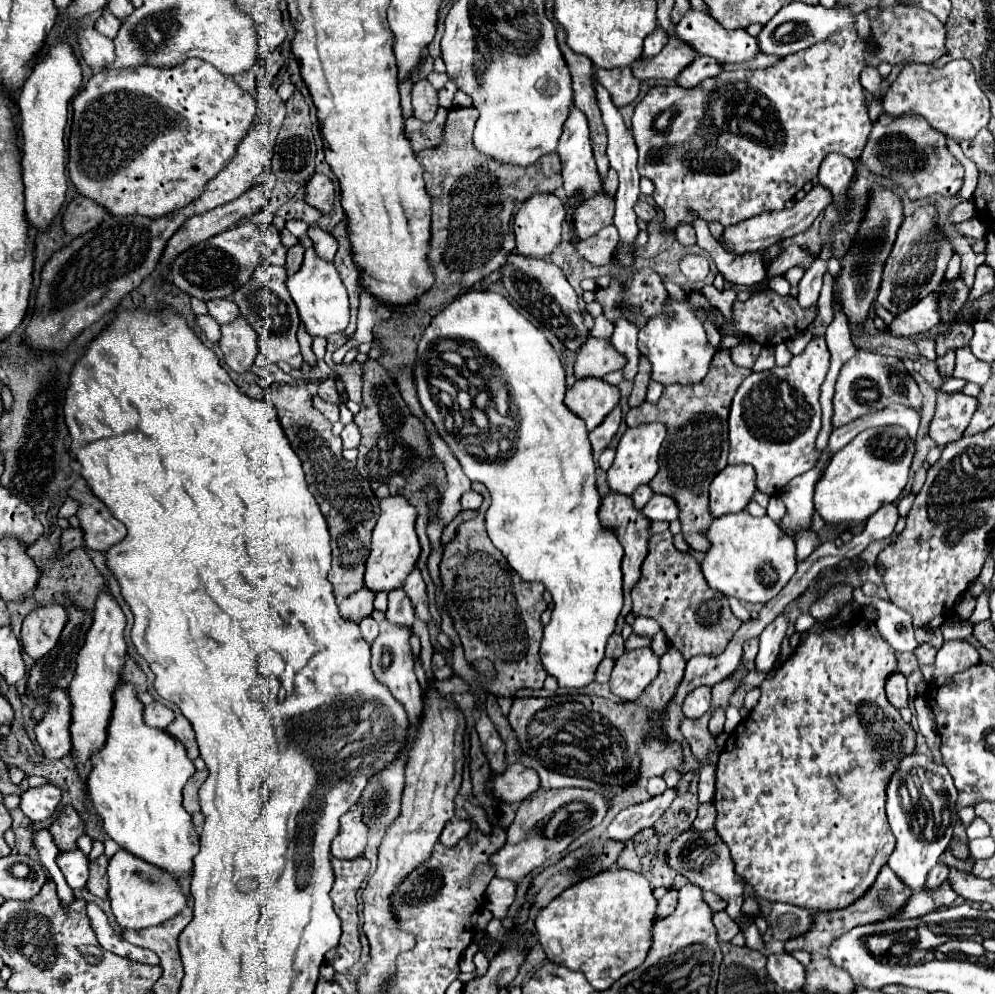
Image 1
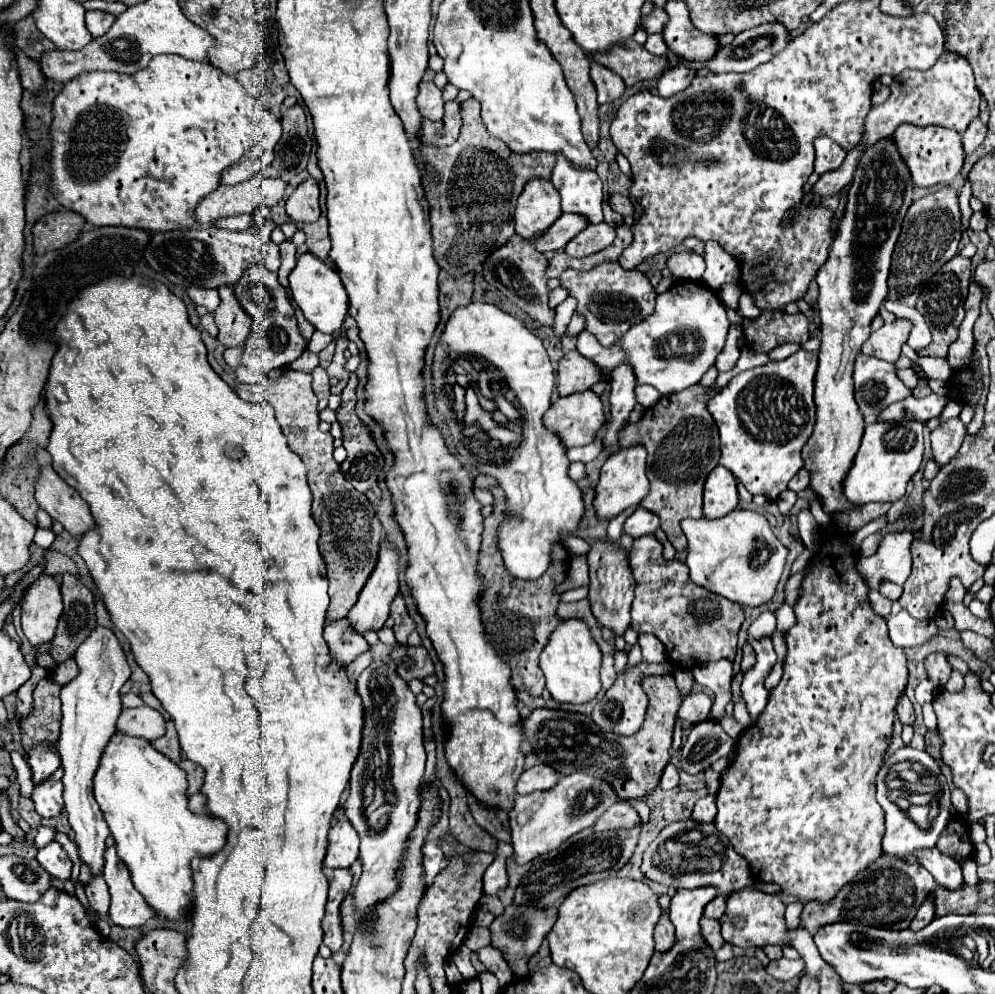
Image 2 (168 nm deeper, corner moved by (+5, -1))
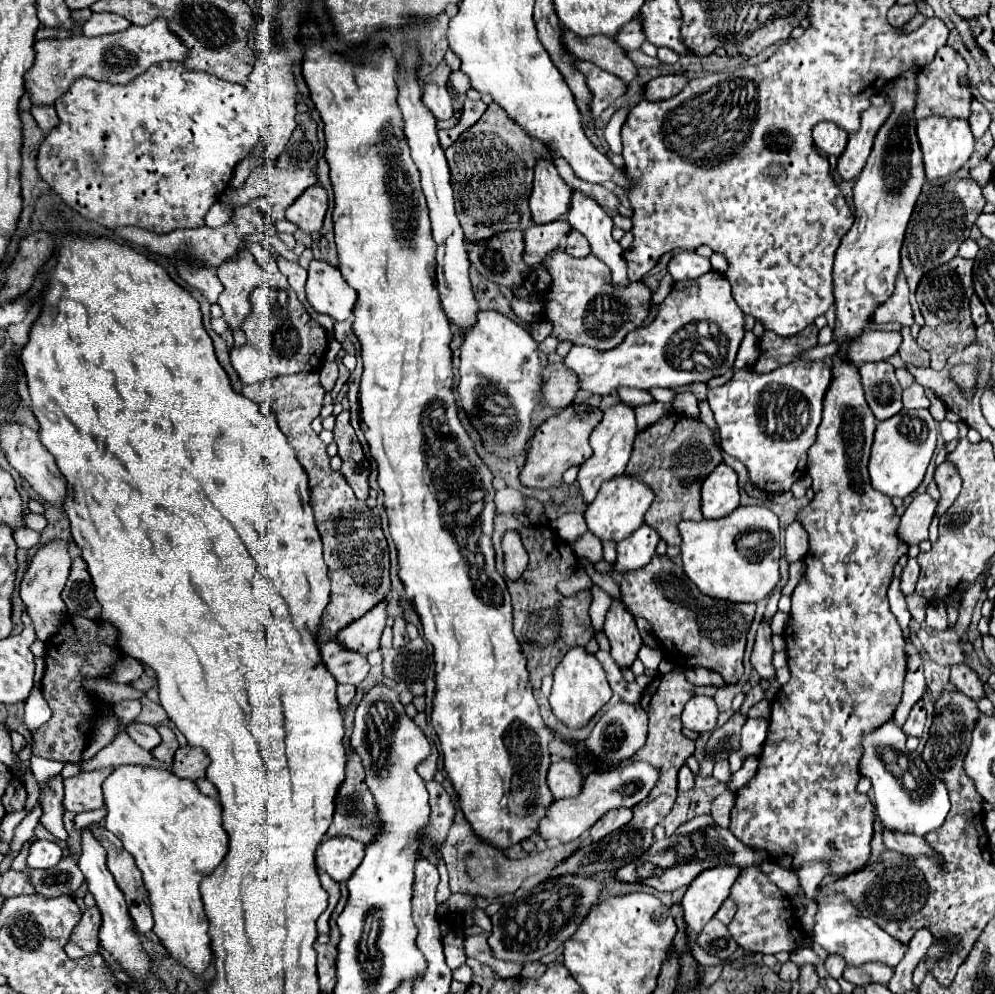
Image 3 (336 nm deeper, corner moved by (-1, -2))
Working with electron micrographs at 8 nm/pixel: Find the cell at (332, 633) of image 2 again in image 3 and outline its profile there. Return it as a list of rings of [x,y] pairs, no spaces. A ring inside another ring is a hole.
[[[337,640],[323,642],[319,650],[325,666],[337,678],[339,684],[359,684],[369,672],[367,656],[355,650],[343,648]]]

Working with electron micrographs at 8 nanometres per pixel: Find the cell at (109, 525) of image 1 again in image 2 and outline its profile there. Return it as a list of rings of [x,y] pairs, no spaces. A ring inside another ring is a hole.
[[[51,465],[41,467],[41,477],[37,477],[35,483],[35,499],[39,509],[47,511],[75,537],[81,537],[89,527],[93,527],[89,505],[83,503],[77,491],[69,487]]]

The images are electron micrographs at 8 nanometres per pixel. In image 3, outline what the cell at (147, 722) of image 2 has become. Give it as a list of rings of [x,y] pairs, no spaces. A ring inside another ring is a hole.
[[[137,722],[137,724],[131,724],[127,728],[127,732],[145,750],[153,750],[161,742],[161,736],[159,736],[159,732],[157,732],[157,728],[153,724]]]

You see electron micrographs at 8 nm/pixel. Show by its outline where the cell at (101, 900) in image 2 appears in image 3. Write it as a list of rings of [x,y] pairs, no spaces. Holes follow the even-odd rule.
[[[97,906],[87,908],[83,912],[81,922],[75,926],[75,932],[71,934],[67,942],[67,954],[71,958],[83,958],[99,948],[99,926],[101,926],[101,912]]]

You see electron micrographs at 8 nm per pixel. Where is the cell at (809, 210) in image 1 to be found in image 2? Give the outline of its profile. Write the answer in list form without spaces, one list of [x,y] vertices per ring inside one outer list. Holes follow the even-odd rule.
[[[943,51],[941,59],[937,59],[937,63],[931,69],[925,69],[925,71],[909,69],[893,79],[889,99],[883,105],[875,105],[869,111],[869,115],[865,117],[865,131],[861,135],[861,143],[857,143],[857,147],[847,151],[847,157],[837,171],[823,173],[813,189],[821,197],[839,193],[843,187],[847,187],[853,181],[853,173],[855,173],[859,155],[867,147],[877,143],[879,139],[893,135],[893,131],[901,123],[911,123],[911,125],[921,125],[921,127],[939,125],[939,127],[949,127],[949,129],[963,133],[977,115],[979,115],[979,91],[975,87],[973,69],[971,69],[969,61],[957,53]]]

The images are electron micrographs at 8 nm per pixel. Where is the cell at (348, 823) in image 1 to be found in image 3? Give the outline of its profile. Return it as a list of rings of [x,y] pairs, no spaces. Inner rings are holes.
[[[333,836],[317,848],[317,866],[333,880],[349,880],[365,856],[365,846],[351,836]]]

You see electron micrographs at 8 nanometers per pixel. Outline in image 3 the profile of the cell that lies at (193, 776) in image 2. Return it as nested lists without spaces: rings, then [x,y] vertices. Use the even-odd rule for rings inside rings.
[[[185,746],[175,752],[175,762],[171,770],[179,778],[187,778],[195,782],[199,778],[207,778],[207,766],[209,766],[209,758],[205,756],[203,750]]]

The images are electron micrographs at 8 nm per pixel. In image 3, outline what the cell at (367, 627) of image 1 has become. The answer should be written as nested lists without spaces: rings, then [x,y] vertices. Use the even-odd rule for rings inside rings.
[[[347,684],[347,686],[337,686],[337,700],[339,700],[341,706],[351,704],[351,700],[355,698],[355,694],[357,694],[357,688],[351,686],[351,684]]]

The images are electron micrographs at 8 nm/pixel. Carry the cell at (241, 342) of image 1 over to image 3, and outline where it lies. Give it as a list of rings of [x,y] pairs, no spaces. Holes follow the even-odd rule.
[[[239,250],[239,260],[231,260],[231,264],[223,264],[217,268],[217,276],[225,286],[219,296],[219,306],[223,310],[223,318],[229,324],[229,330],[241,330],[243,320],[251,314],[249,294],[257,286],[261,270],[247,250]]]

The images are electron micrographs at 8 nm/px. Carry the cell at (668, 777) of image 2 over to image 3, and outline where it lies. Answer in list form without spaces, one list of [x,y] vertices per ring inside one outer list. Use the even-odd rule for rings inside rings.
[[[683,766],[679,770],[679,784],[677,784],[677,788],[679,790],[689,790],[689,788],[693,788],[693,780],[695,780],[695,776],[689,770],[689,766]]]

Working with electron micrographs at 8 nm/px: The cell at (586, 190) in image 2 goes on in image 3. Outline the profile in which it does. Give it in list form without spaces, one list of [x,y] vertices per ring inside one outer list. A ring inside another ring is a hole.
[[[581,190],[571,194],[571,210],[567,214],[569,224],[587,236],[593,254],[611,268],[615,284],[627,284],[627,266],[623,260],[623,248],[611,236],[611,216],[599,202]]]

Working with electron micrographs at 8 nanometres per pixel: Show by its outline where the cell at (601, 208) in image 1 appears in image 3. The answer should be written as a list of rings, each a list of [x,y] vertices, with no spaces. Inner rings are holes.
[[[557,220],[551,224],[531,224],[531,228],[525,230],[525,254],[523,260],[527,260],[527,264],[533,268],[537,266],[545,256],[549,256],[551,252],[557,250],[561,238],[571,234],[571,224]]]

